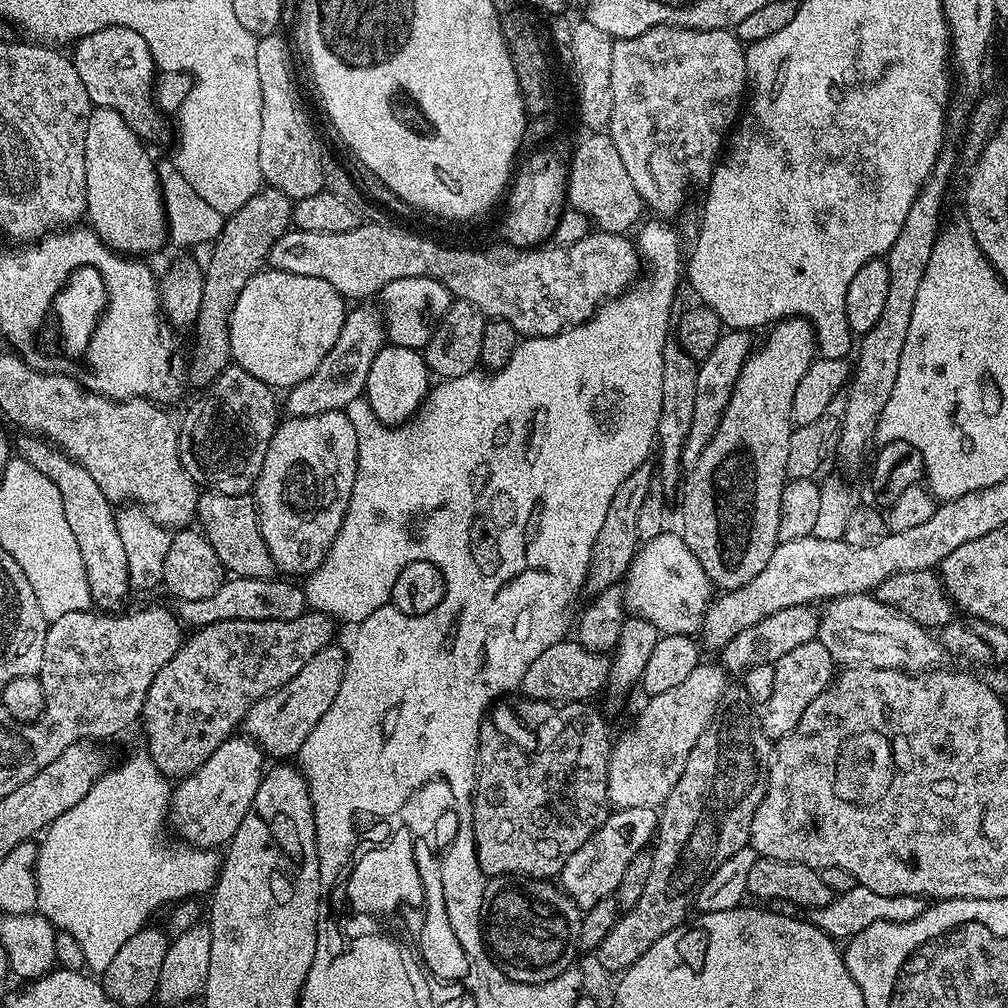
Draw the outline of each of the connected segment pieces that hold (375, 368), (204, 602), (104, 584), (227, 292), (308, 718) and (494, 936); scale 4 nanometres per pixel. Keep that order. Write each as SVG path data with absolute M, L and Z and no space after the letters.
M388 344L374 358L364 391L372 413L384 424L395 426L411 420L420 411L429 387L430 373L423 355L415 348Z
M232 576L225 579L224 583L218 586L218 590L214 590L214 594L210 594L210 598L179 601L179 619L185 625L203 626L227 620L289 620L290 618L298 618L306 610L303 587L288 578L276 579Z
M20 434L16 442L14 440L14 452L19 459L30 462L34 470L39 470L50 478L58 486L62 494L62 514L66 514L66 523L70 526L70 534L74 534L74 542L78 542L80 553L82 554L82 566L86 570L86 582L90 588L90 594L97 605L101 604L101 609L112 610L115 604L120 604L130 593L130 581L128 579L128 563L126 562L126 548L122 546L122 536L118 534L116 526L116 515L114 513L113 501L98 490L98 482L90 478L90 474L79 464L77 460L71 460L64 451L51 444L42 436L35 434Z
M261 187L244 206L225 219L220 237L211 245L208 264L206 260L203 265L202 306L194 325L196 345L192 348L192 365L188 368L188 376L197 384L197 389L203 390L213 384L232 360L228 333L232 307L246 282L250 282L250 278L265 267L276 240L289 230L293 203L292 197L282 190Z
M329 646L318 650L318 654L314 654L314 658L310 658L310 662L306 662L306 666L302 666L302 670L294 674L294 678L290 678L290 682L254 702L254 706L246 714L242 723L243 731L255 740L269 757L295 757L306 738L310 738L310 730L314 730L322 714L330 710L344 677L346 663L345 649L336 647Z
M493 876L484 886L482 931L491 955L499 961L500 969L514 982L541 984L550 982L573 967L572 960L580 948L580 931L584 917L582 909L563 888L548 878L513 878Z

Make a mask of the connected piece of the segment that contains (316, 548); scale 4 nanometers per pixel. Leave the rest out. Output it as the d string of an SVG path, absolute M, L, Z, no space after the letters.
M344 410L294 416L285 421L285 424L284 421L277 423L260 476L256 479L256 517L260 520L260 533L266 542L266 550L270 550L273 565L279 571L281 568L285 577L304 578L322 563L344 521L350 494L354 490L358 438Z

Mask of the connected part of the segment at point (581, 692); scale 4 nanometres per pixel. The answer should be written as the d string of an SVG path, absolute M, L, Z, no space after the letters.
M575 638L554 642L554 646L542 650L526 670L519 691L529 700L553 702L588 702L608 685L610 660L603 652L586 650Z

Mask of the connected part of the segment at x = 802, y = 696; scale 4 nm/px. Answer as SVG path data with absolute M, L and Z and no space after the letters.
M819 638L802 642L802 646L790 650L790 654L782 654L775 666L774 690L759 713L762 730L766 738L773 742L781 740L786 734L790 734L790 730L794 730L794 726L798 726L802 714L806 714L806 706L810 706L810 702L814 702L814 698L818 698L818 694L822 694L834 679L832 655L830 650L826 650L826 646L822 646Z

